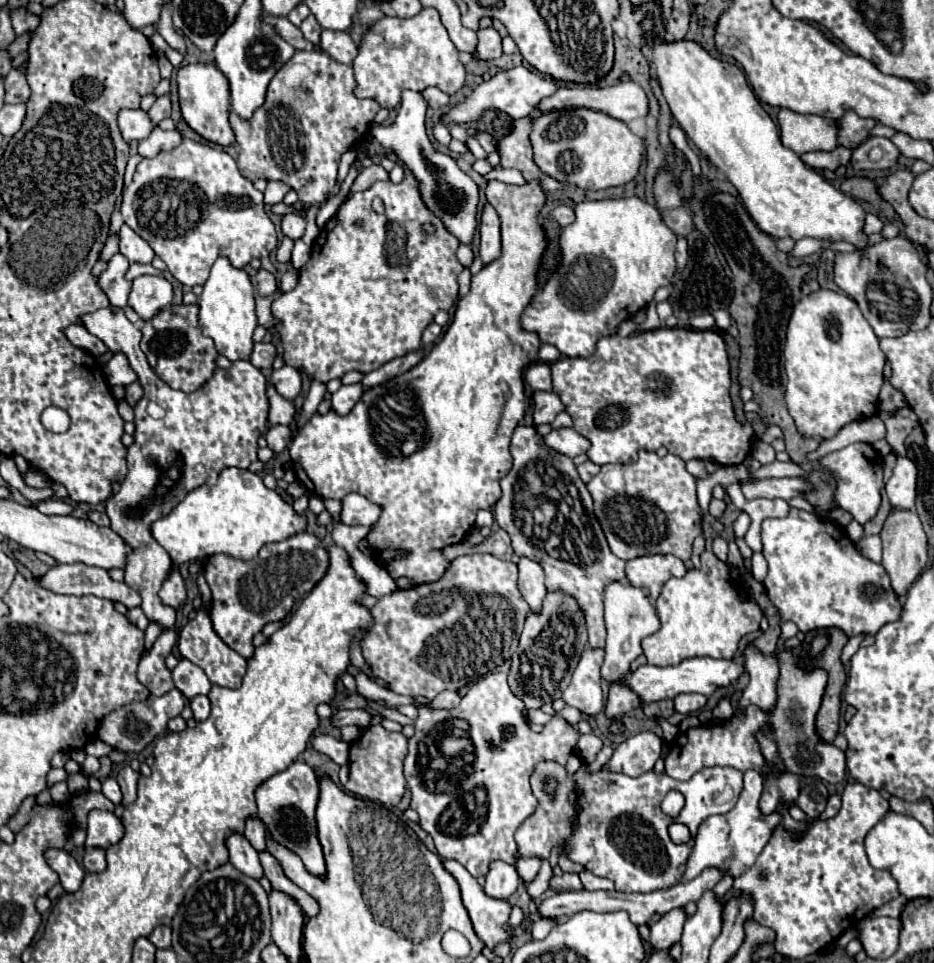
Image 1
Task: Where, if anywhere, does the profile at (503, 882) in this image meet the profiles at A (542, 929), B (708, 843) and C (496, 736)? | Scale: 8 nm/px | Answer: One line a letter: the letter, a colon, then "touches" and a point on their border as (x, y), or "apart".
A: apart
B: apart
C: touches (500, 860)

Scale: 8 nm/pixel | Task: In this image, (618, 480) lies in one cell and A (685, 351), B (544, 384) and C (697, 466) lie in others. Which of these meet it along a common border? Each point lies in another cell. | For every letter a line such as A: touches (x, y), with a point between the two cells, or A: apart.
A: touches (630, 462)
B: apart
C: touches (688, 471)

